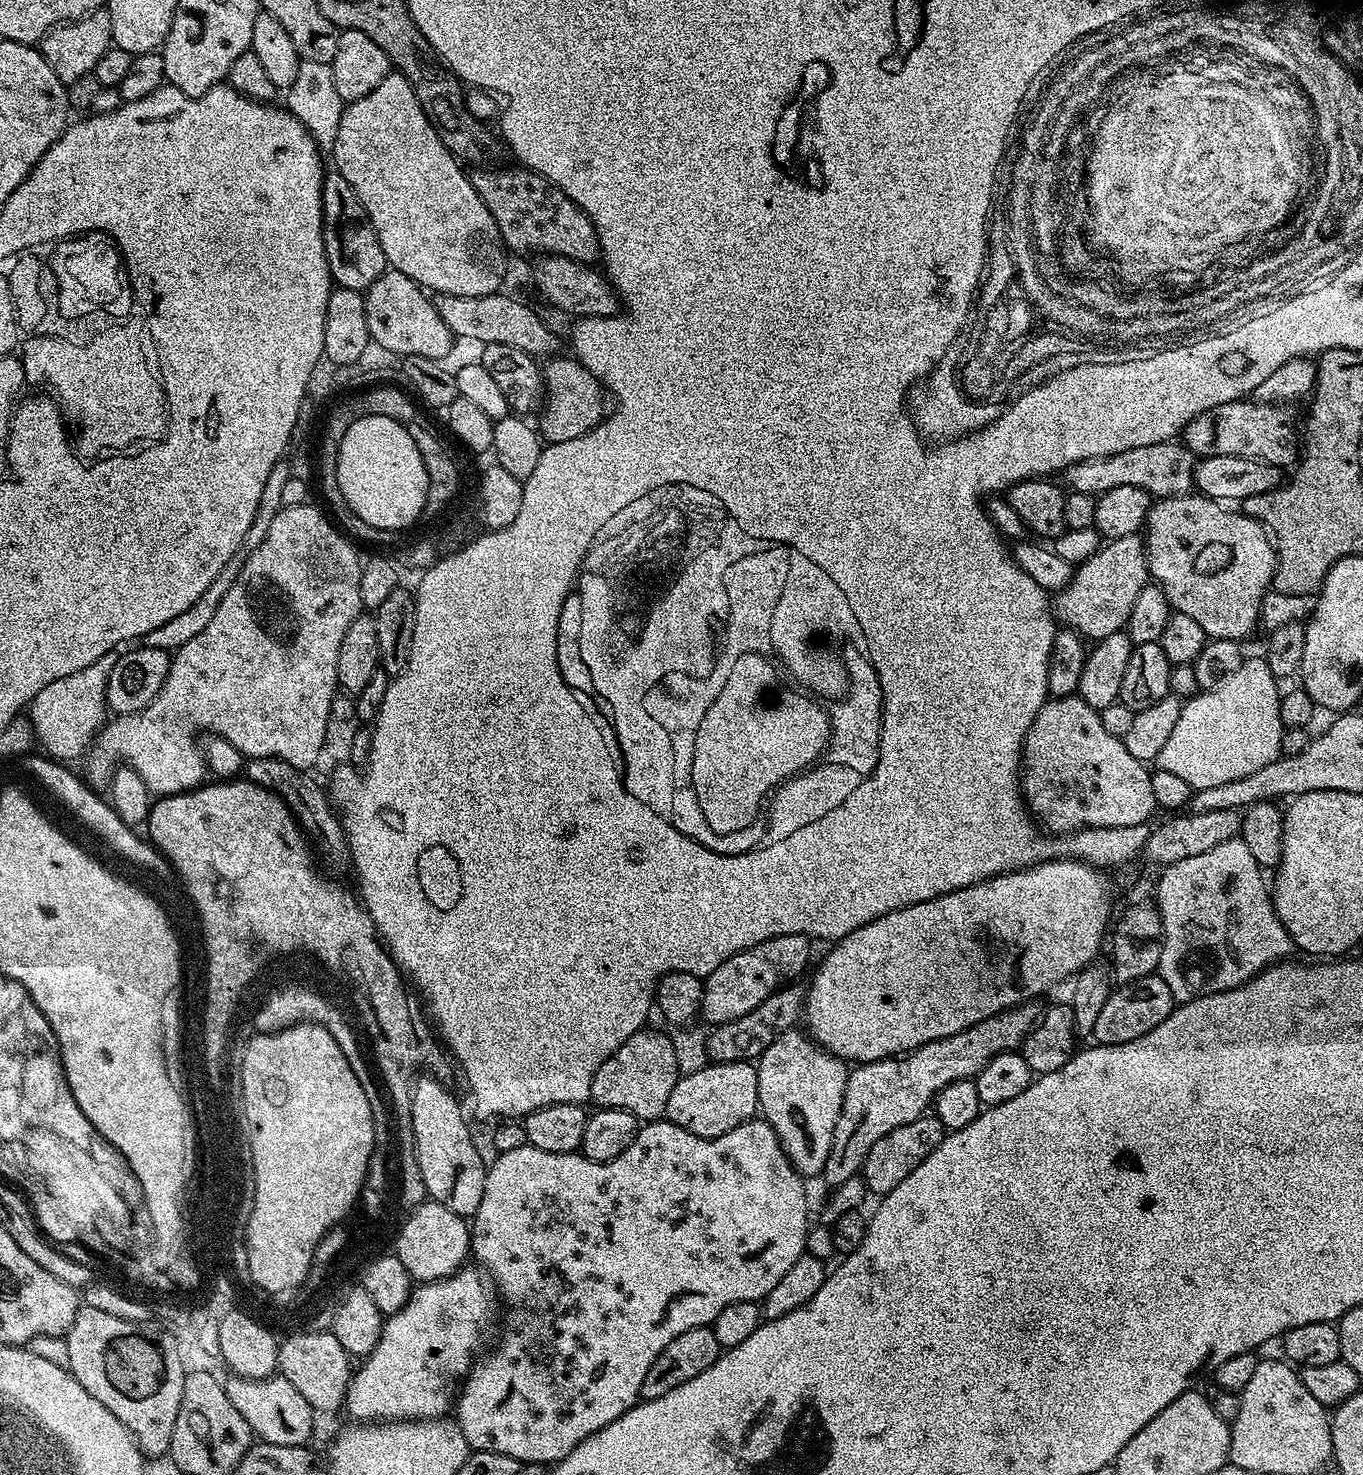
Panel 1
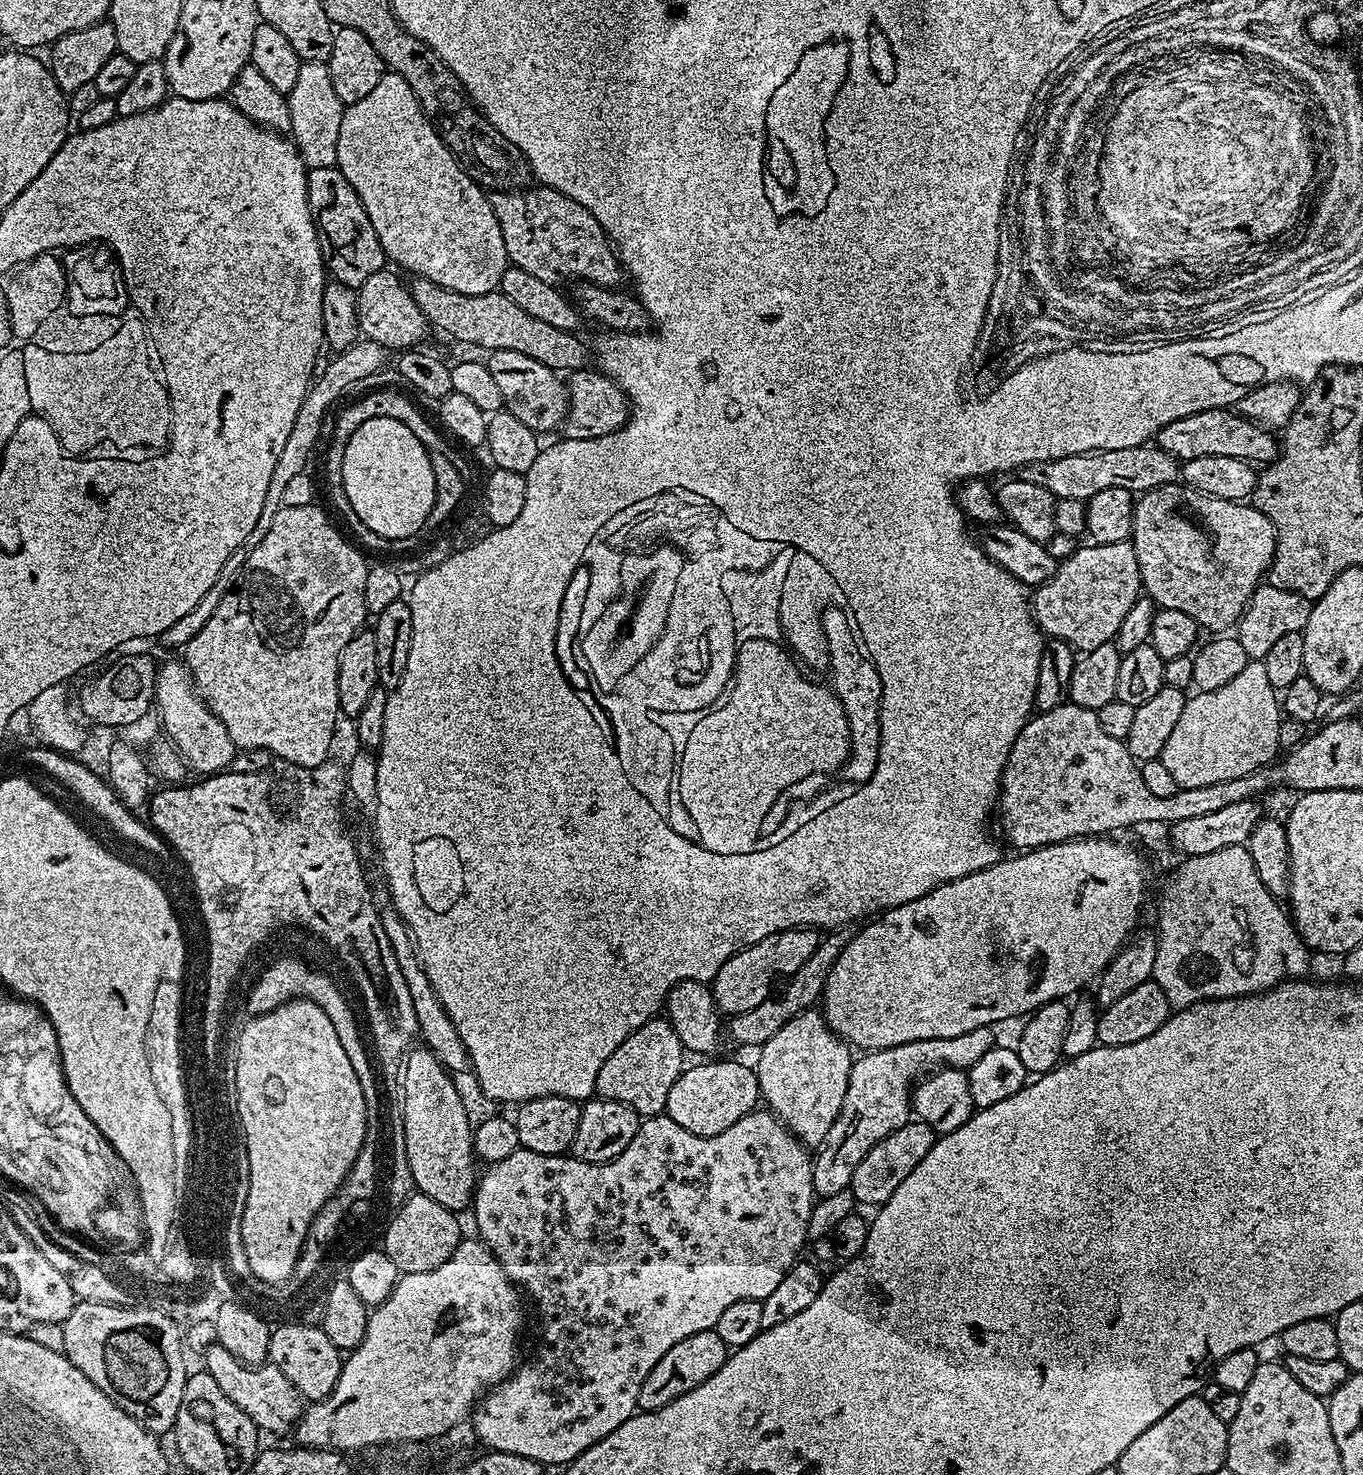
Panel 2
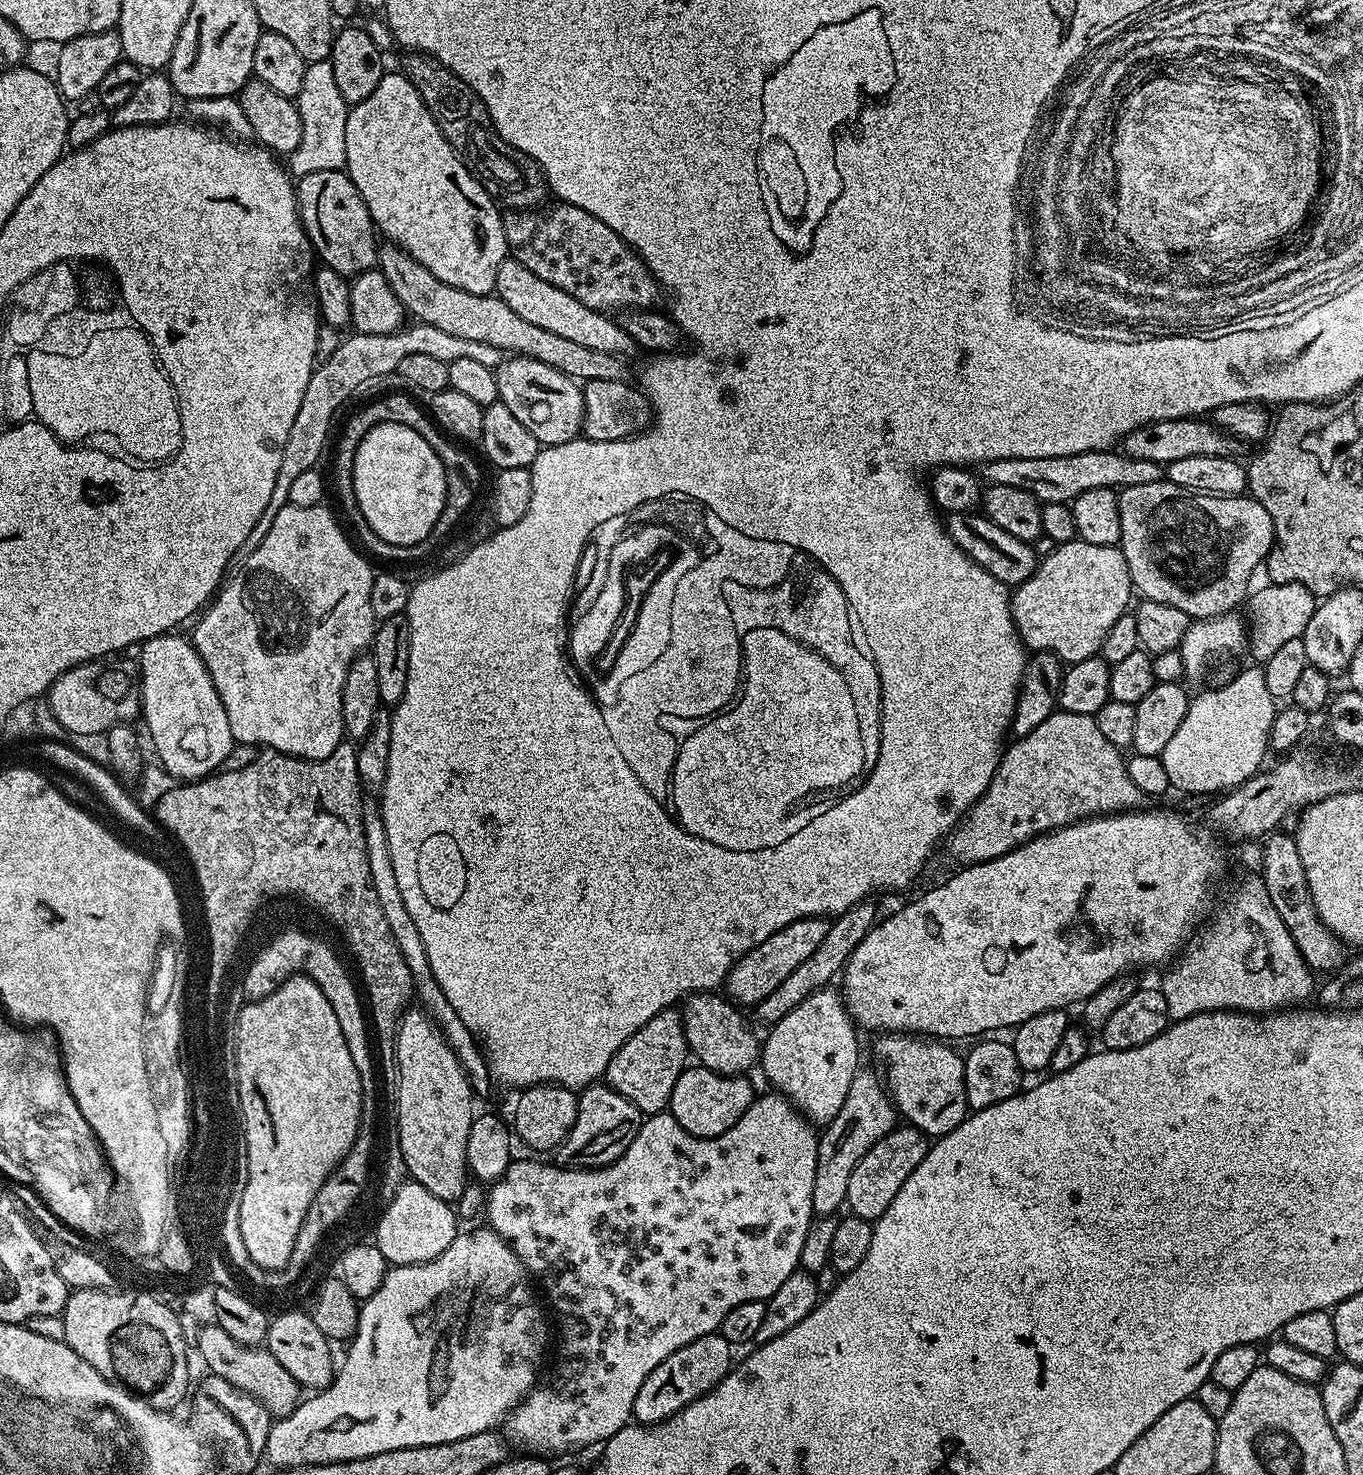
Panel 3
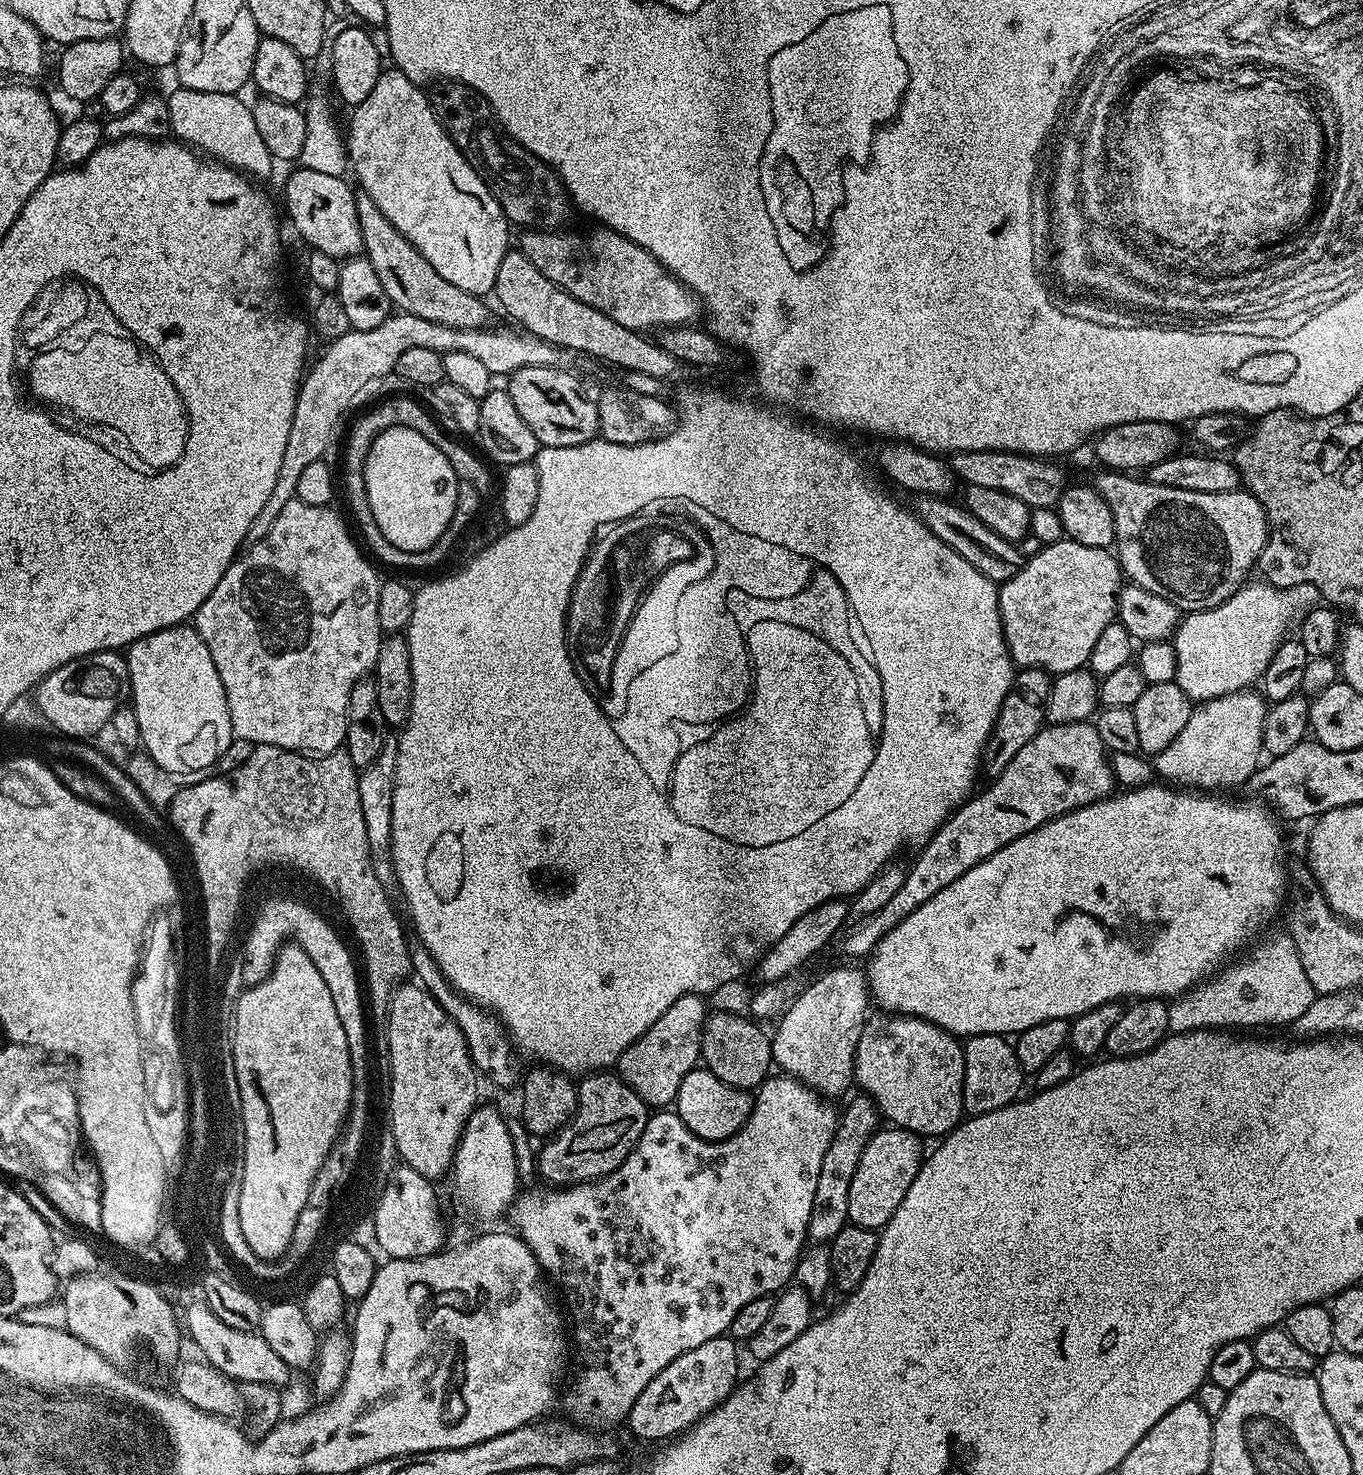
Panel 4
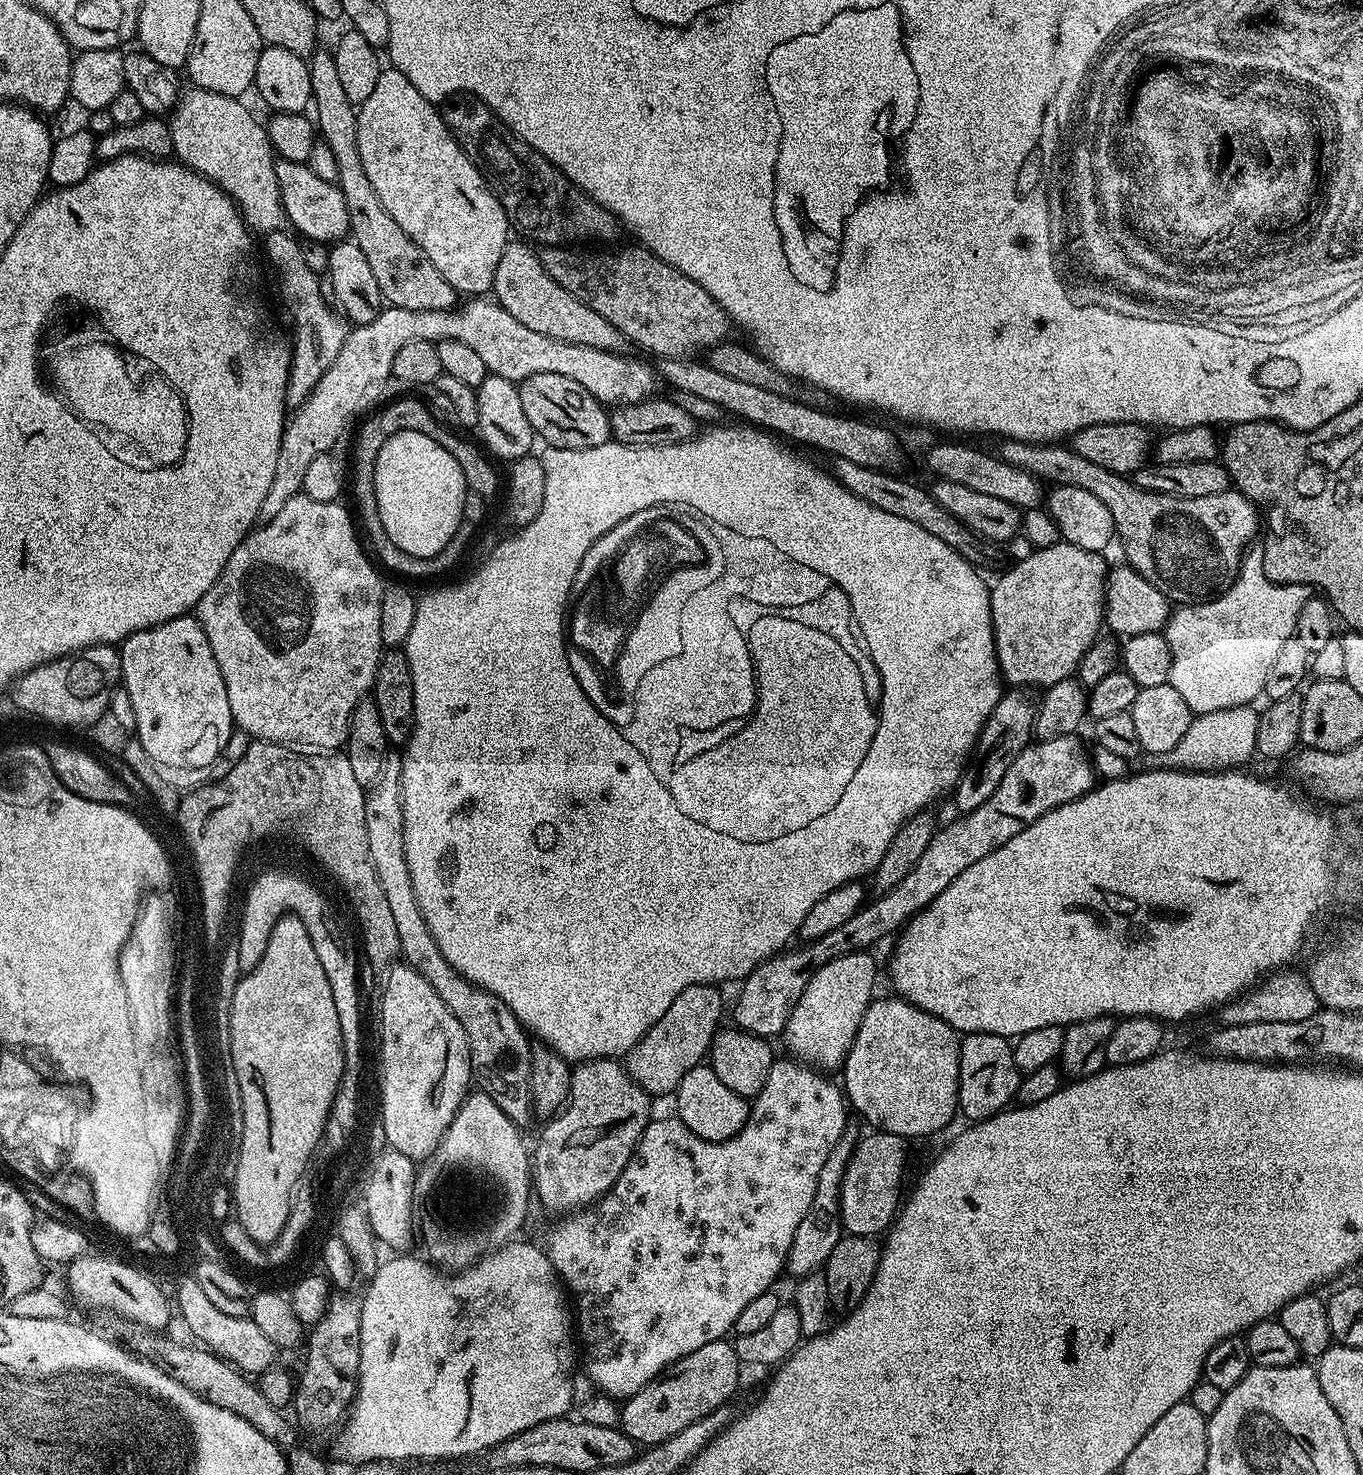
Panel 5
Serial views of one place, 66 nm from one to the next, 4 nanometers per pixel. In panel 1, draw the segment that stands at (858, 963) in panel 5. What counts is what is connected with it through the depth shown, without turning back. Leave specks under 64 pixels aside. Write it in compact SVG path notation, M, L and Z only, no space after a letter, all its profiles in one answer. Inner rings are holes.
M800 1030L783 1032L774 1038L756 1064L759 1115L772 1127L782 1150L801 1177L819 1177L824 1171L849 1071L845 1061L824 1051Z

